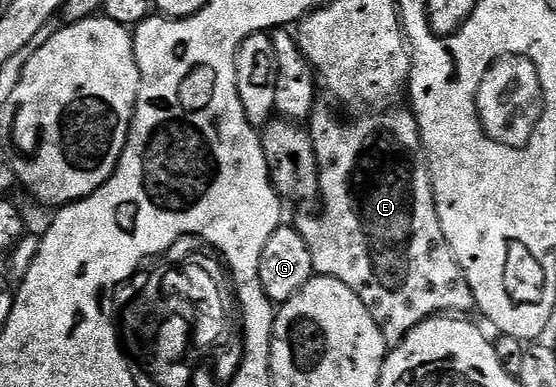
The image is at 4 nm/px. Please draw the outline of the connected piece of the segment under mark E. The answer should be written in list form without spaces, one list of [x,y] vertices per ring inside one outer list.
[[[319,104],[308,118],[308,132],[318,160],[318,192],[322,210],[318,217],[302,217],[296,221],[296,228],[308,243],[308,251],[312,251],[312,263],[315,274],[319,277],[334,277],[340,283],[344,283],[351,289],[358,298],[368,307],[368,315],[380,327],[380,335],[384,335],[384,343],[388,347],[398,345],[413,331],[420,323],[424,323],[429,317],[439,315],[470,315],[475,312],[474,296],[472,287],[468,287],[468,279],[448,243],[448,239],[442,230],[442,224],[436,211],[434,202],[434,184],[430,178],[430,160],[426,158],[426,149],[422,145],[422,136],[418,130],[418,120],[414,118],[413,112],[409,108],[390,109],[387,113],[382,111],[370,111],[367,117],[358,117],[355,121],[341,121],[328,106]]]

